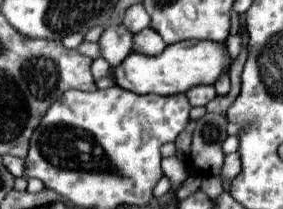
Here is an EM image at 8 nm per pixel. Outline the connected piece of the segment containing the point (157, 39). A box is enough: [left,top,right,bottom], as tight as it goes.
[132,27,166,57]

